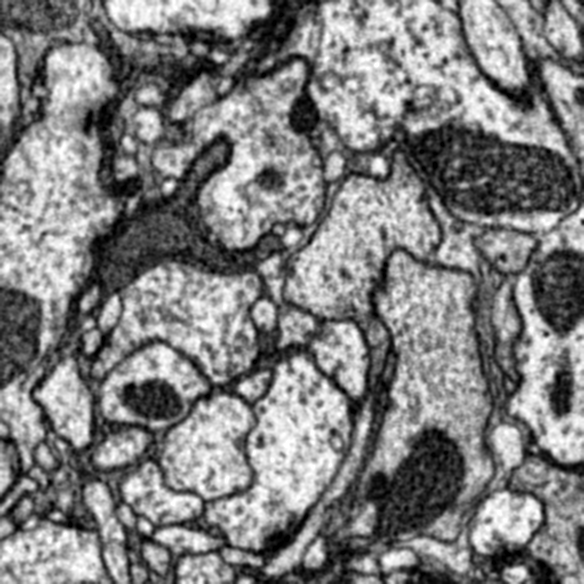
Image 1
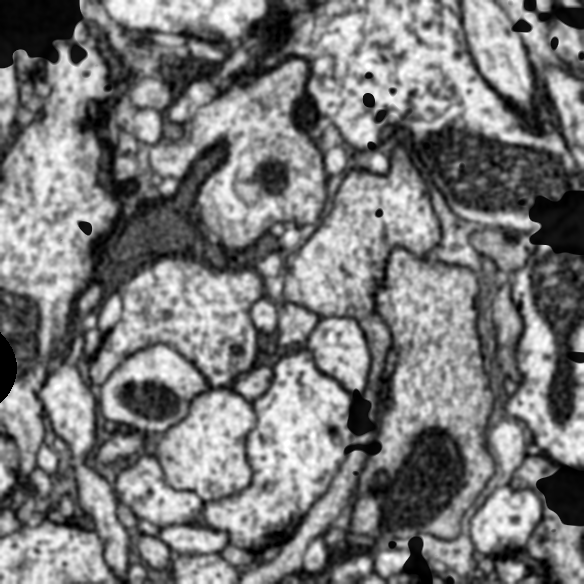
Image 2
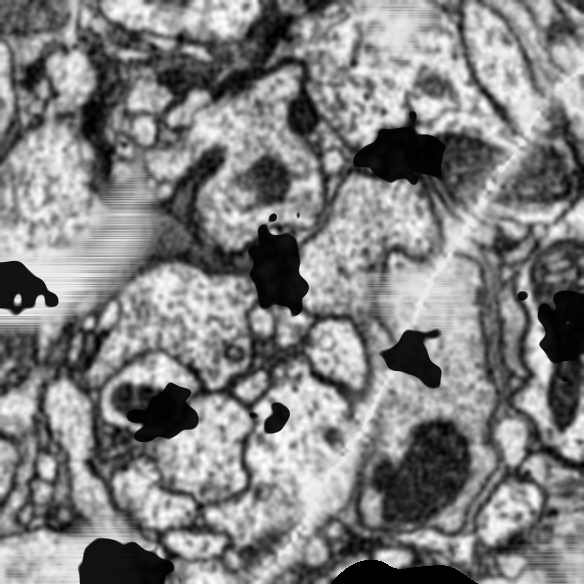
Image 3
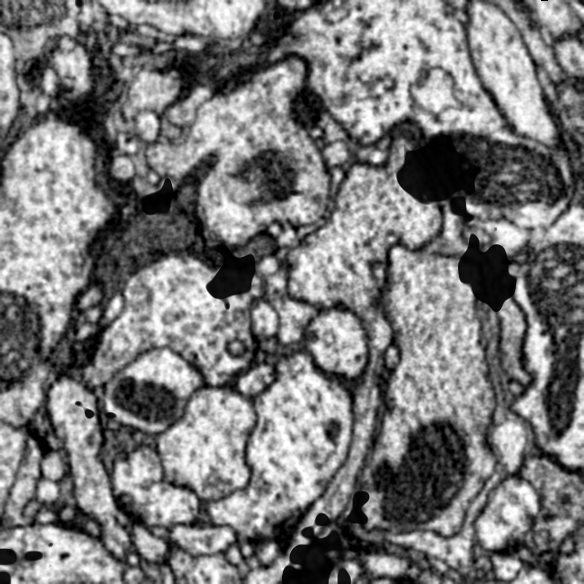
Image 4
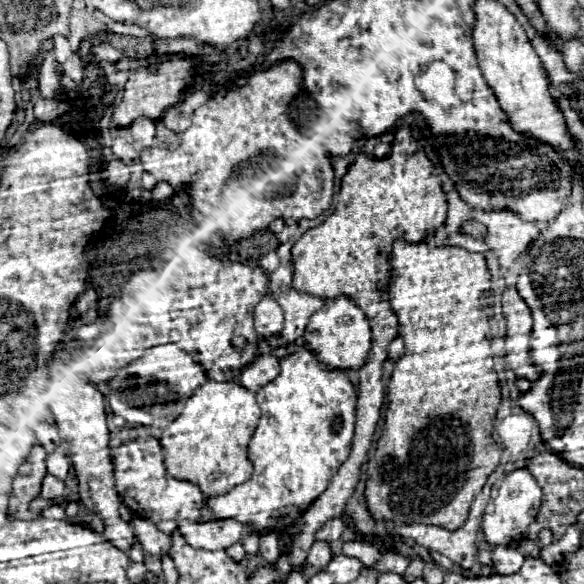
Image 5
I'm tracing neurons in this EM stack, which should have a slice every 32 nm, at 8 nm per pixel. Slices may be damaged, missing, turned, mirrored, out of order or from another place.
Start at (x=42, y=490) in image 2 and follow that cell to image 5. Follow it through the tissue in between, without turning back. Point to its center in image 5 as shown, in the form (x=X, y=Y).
(x=52, y=488)

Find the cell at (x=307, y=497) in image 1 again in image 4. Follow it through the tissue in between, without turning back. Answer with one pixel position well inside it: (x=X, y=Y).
(x=306, y=420)

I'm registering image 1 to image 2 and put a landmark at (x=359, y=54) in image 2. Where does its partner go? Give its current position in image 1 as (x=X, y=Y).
(x=359, y=54)

